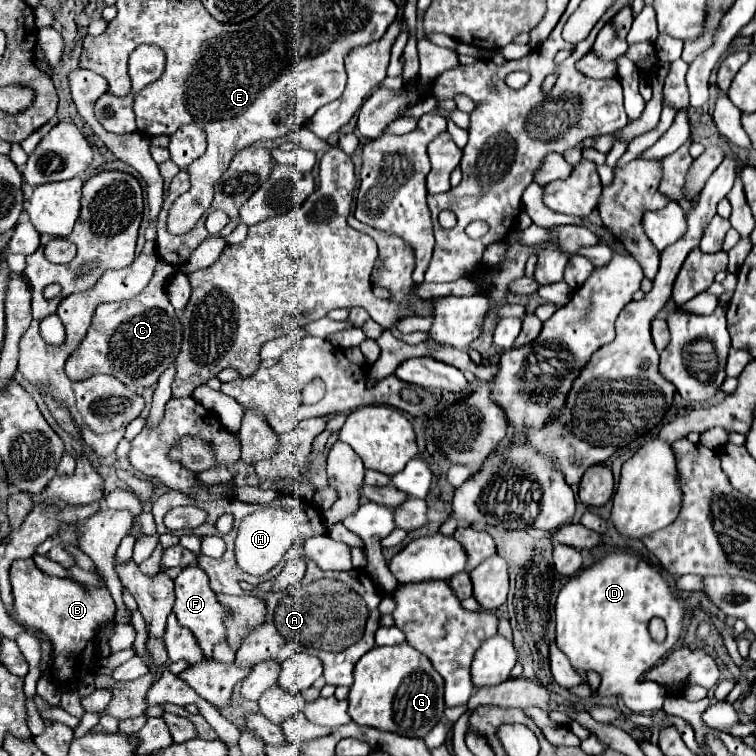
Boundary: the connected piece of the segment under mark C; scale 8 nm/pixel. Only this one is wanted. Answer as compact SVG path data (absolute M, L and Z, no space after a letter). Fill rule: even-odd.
M159 260L151 282L139 296L97 306L85 340L65 364L69 380L85 380L91 374L109 374L135 388L147 388L157 382L163 370L175 362L183 338L183 328L165 294L165 284L173 274L175 268L165 264L165 260Z

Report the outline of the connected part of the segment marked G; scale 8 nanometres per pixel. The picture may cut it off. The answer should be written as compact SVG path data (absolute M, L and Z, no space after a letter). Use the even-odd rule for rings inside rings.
M407 642L399 646L375 646L355 666L355 682L347 698L349 716L353 718L353 722L361 726L371 726L387 732L403 732L407 736L423 738L435 724L443 720L443 710L445 710L443 688L445 688L445 680L441 680L441 674L433 668L433 664L429 664L429 658L413 650Z

